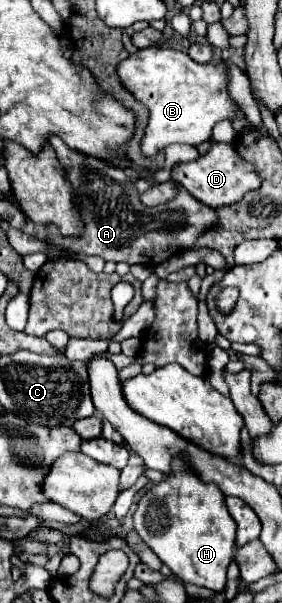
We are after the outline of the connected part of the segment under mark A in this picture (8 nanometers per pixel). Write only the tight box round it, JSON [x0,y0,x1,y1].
[47,137,219,265]

